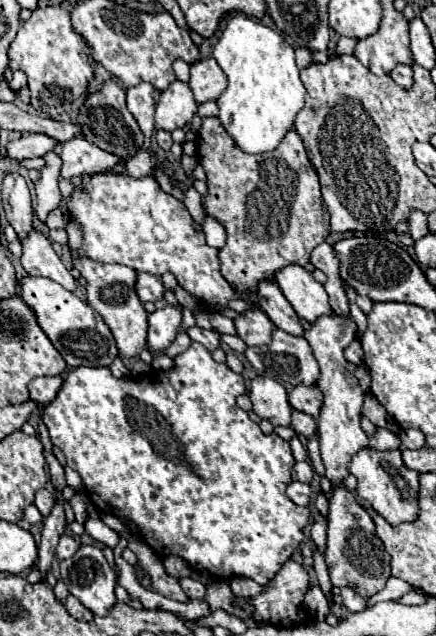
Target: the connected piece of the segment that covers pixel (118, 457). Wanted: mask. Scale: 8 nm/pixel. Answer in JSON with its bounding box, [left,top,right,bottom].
[43,342,309,584]

